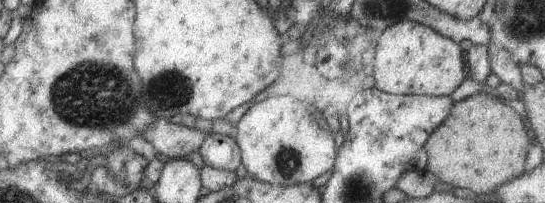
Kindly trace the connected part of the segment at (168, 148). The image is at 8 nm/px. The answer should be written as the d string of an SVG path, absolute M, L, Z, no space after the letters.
M158 118L142 131L141 136L150 141L158 156L165 160L187 159L191 152L199 151L202 141L210 134L170 123L168 118Z

